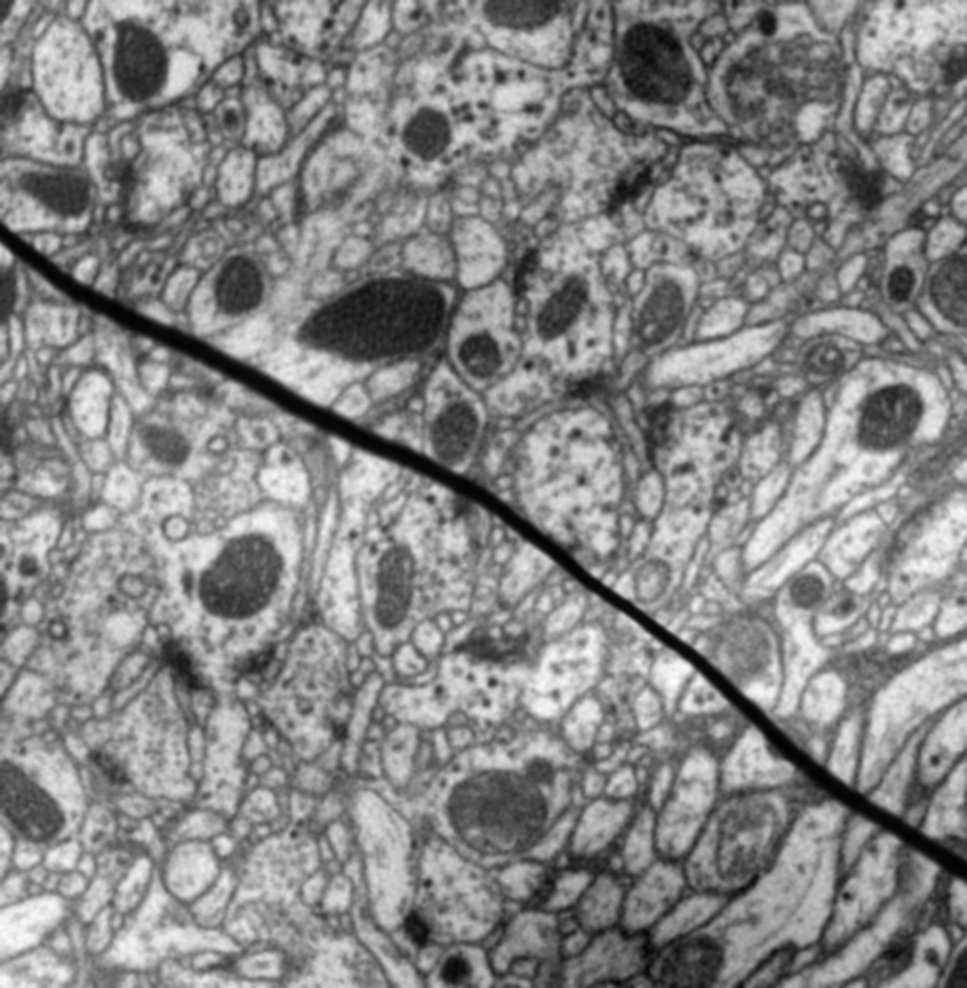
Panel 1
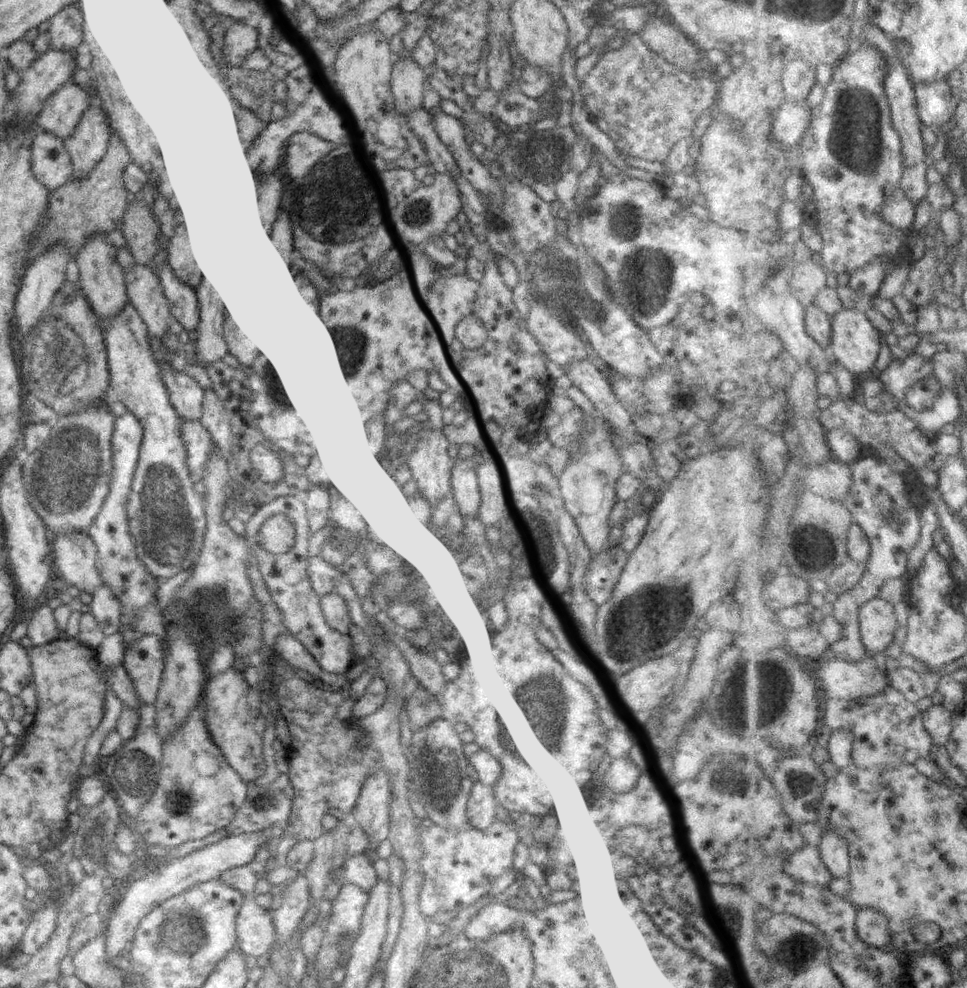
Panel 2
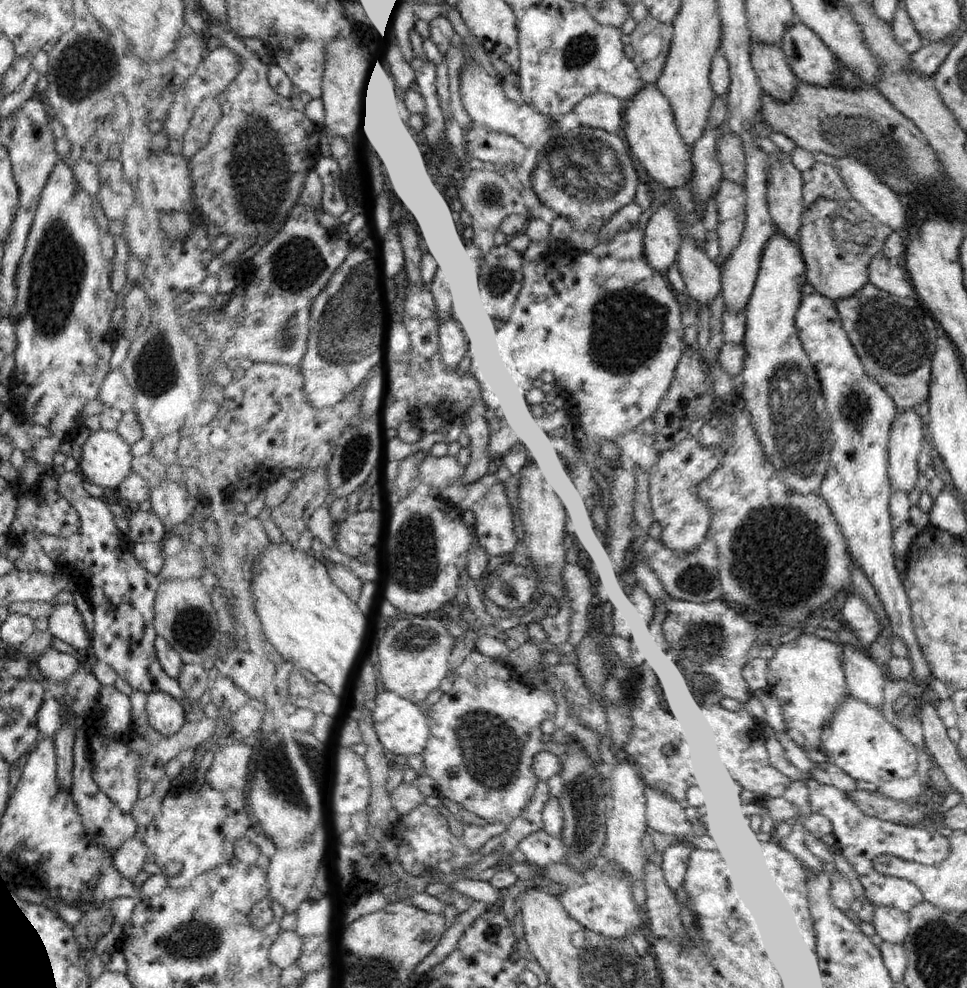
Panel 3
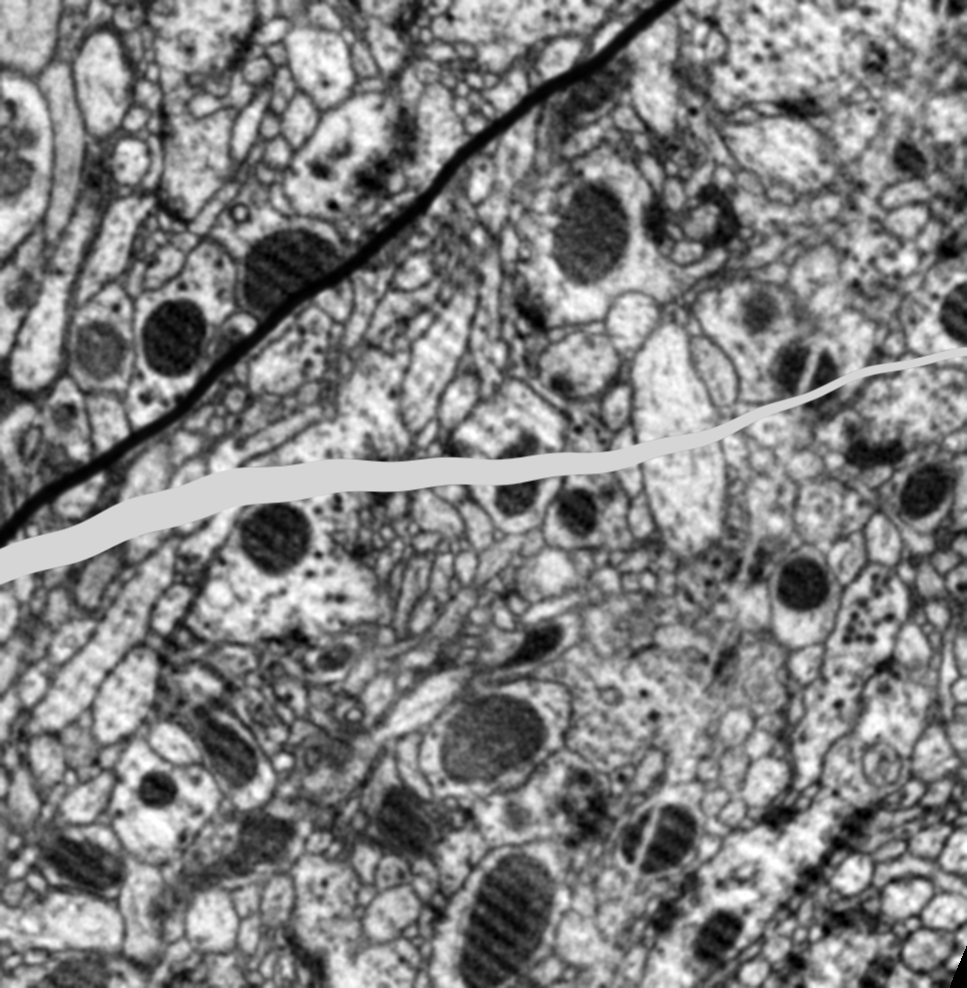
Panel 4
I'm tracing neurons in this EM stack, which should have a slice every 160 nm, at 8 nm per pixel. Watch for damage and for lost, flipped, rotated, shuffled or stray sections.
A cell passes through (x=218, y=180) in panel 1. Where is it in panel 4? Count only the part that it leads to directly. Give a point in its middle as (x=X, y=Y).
(x=884, y=543)

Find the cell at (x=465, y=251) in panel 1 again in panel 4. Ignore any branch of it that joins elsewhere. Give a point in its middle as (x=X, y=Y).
(x=628, y=317)

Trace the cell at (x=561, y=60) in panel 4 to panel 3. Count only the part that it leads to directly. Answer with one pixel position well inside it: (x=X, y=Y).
(x=675, y=862)

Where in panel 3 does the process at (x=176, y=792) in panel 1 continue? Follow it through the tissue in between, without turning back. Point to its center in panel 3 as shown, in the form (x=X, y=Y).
(x=249, y=179)

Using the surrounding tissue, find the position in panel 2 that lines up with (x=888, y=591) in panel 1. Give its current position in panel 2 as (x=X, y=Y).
(x=77, y=648)

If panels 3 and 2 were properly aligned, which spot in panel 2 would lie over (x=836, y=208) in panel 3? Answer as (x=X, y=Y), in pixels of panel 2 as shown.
(x=63, y=336)

